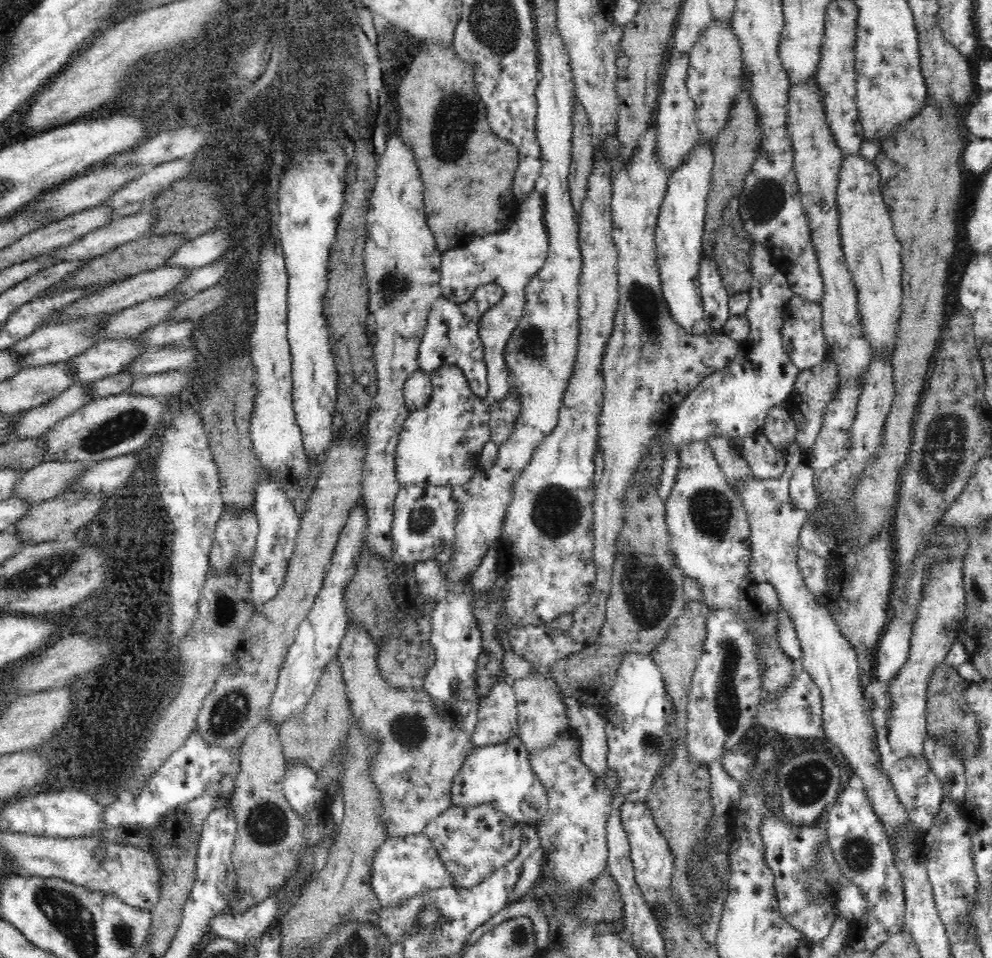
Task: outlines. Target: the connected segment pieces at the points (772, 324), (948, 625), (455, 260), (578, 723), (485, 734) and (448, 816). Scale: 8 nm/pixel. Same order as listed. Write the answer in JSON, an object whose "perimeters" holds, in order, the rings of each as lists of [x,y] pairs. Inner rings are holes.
{"perimeters":[[[[751,240],[751,274],[753,284],[750,287],[750,304],[745,315],[750,321],[750,334],[745,341],[740,342],[739,353],[730,364],[718,372],[704,377],[694,390],[680,403],[661,436],[669,446],[678,449],[690,442],[707,441],[712,436],[727,436],[734,439],[743,440],[746,436],[754,434],[762,428],[766,415],[774,405],[788,402],[794,383],[801,371],[790,360],[784,350],[784,343],[781,337],[782,320],[784,320],[784,310],[788,302],[793,298],[793,293],[786,280],[786,274],[777,264],[774,264],[773,254],[766,245]]],[[[952,558],[934,564],[927,572],[927,581],[918,603],[916,622],[907,661],[889,682],[891,709],[886,715],[887,739],[891,752],[899,759],[922,756],[927,736],[927,686],[934,670],[945,661],[949,650],[957,644],[962,622],[965,620],[965,590],[962,578],[963,560]]],[[[532,189],[520,204],[520,210],[506,231],[474,237],[466,246],[449,248],[441,256],[440,288],[442,297],[457,304],[464,304],[478,286],[496,283],[503,290],[503,298],[490,307],[478,322],[478,336],[484,347],[487,366],[490,403],[500,401],[511,390],[510,371],[506,366],[505,346],[522,318],[526,304],[526,285],[542,268],[549,252],[549,236],[544,222],[543,193]]],[[[561,693],[566,703],[568,722],[574,728],[575,735],[581,741],[581,761],[595,776],[604,776],[609,772],[607,766],[606,719],[591,704],[582,704],[579,700]]],[[[500,682],[484,698],[480,698],[478,722],[472,734],[476,747],[508,742],[516,736],[517,700],[509,684]]],[[[486,803],[470,808],[451,804],[438,815],[438,818],[431,820],[424,827],[423,834],[431,840],[432,846],[438,851],[443,865],[452,877],[453,886],[462,889],[476,886],[479,882],[482,882],[482,879],[490,876],[497,868],[510,862],[510,859],[518,854],[522,842],[523,827],[523,824],[514,820],[511,816]]]]}

